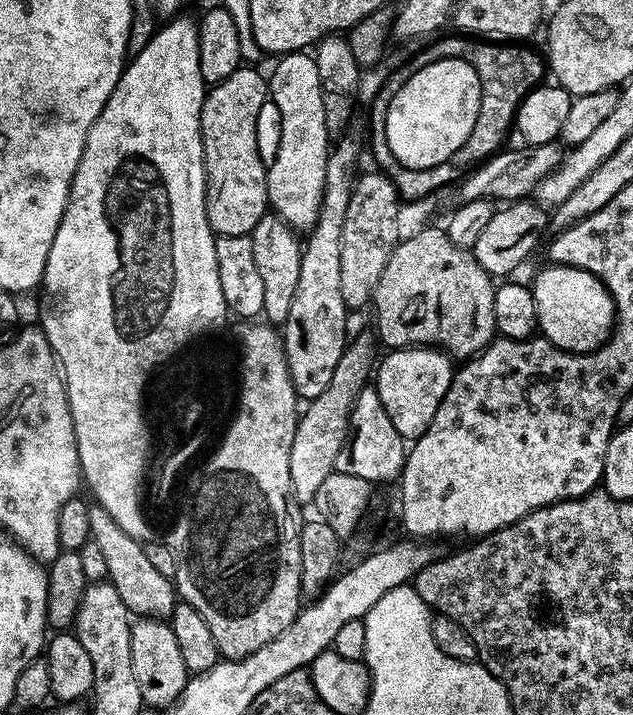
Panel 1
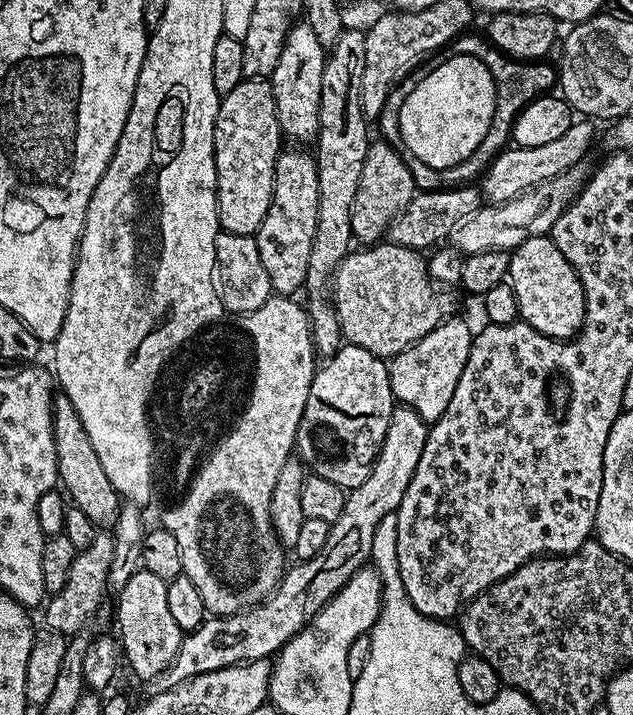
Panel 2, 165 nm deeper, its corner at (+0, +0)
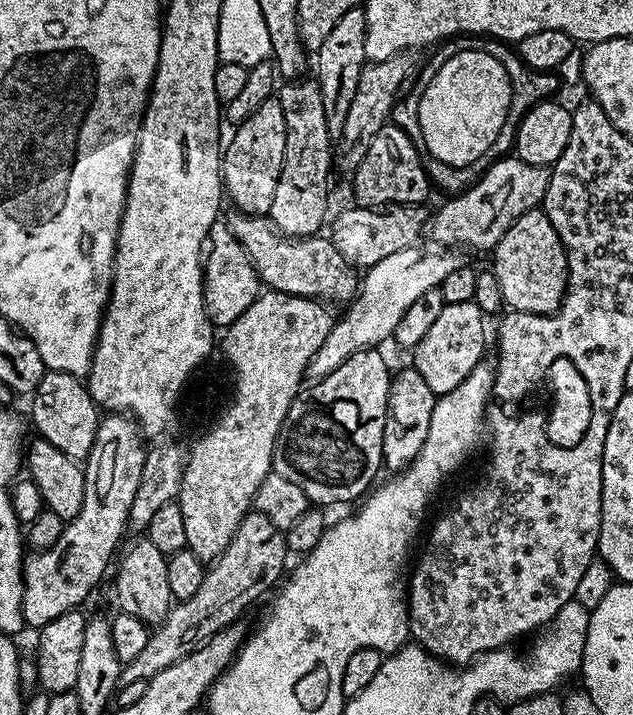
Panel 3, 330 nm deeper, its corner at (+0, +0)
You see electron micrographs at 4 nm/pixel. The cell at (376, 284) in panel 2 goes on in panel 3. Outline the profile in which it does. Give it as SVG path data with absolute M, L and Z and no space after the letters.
M233 215L230 227L234 238L242 244L254 270L260 276L261 285L274 292L285 292L295 296L305 296L311 300L329 302L328 300L351 301L358 288L358 272L353 265L338 254L331 239L323 235L289 238L276 231L267 216Z

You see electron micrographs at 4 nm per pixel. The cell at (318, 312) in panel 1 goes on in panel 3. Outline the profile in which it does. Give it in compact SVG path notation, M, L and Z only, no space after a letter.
M363 7L346 10L346 14L338 18L334 30L330 30L326 42L322 42L322 46L314 54L314 60L316 60L314 79L322 90L322 107L326 110L326 130L332 138L336 138L342 130L342 122L346 122L346 110L350 110L354 90L358 87L358 78L368 60L366 14Z

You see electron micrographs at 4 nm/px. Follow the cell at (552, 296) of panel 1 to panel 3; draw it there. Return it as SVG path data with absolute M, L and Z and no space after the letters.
M543 207L530 210L522 214L522 218L515 220L506 230L506 234L502 234L491 256L490 271L498 278L498 286L502 286L502 298L511 311L549 316L551 312L560 309L564 291L568 289L568 259L558 238L558 230L554 230Z

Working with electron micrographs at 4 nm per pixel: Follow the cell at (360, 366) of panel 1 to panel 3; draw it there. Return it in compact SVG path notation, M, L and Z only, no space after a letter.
M255 510L247 512L234 538L230 538L230 546L226 546L218 559L207 565L202 586L198 586L194 598L173 603L166 619L155 625L140 655L123 665L121 685L139 680L148 681L172 663L186 658L224 627L239 621L248 604L254 603L267 588L272 590L277 587L278 581L285 575L284 563L288 559L290 553L284 541L284 532L274 526L274 522L266 518L266 514Z

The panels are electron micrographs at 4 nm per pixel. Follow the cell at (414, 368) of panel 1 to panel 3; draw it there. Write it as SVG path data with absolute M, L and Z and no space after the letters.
M473 300L470 302L458 302L457 304L445 304L442 314L430 326L430 331L422 337L416 348L411 349L411 367L422 374L422 378L434 390L436 397L445 396L454 386L462 386L474 370L485 359L484 356L484 320L486 313L478 310Z

